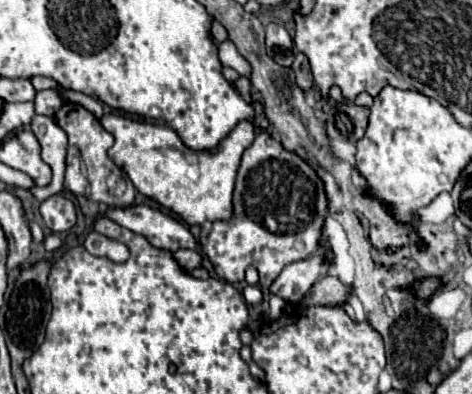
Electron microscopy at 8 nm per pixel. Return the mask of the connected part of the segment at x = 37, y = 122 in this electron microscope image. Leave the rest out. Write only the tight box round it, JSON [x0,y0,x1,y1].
[32,114,68,202]

